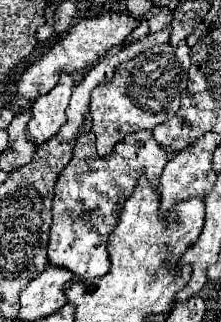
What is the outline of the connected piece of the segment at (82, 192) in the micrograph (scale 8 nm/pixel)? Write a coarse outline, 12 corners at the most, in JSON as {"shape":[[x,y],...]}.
{"shape":[[150,130],[100,158],[76,138],[54,188],[48,262],[110,270],[106,244],[142,176],[168,162]]}

